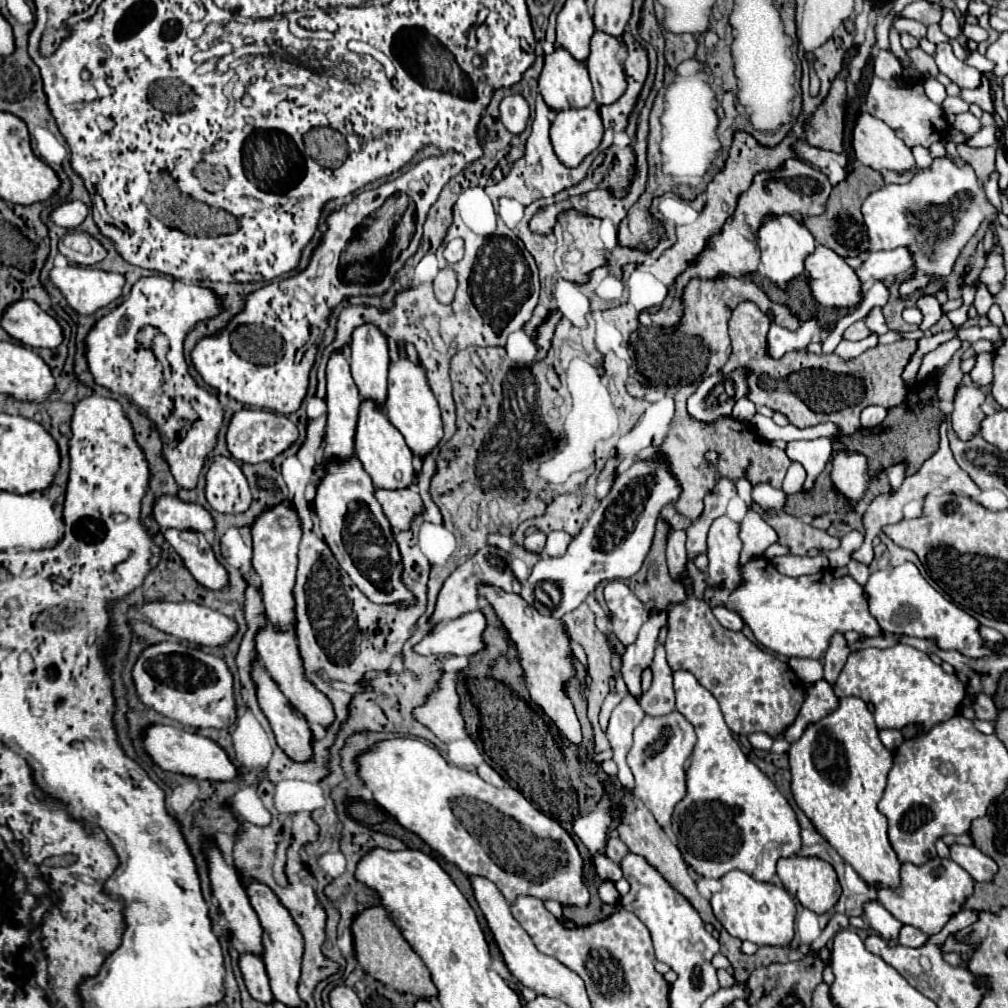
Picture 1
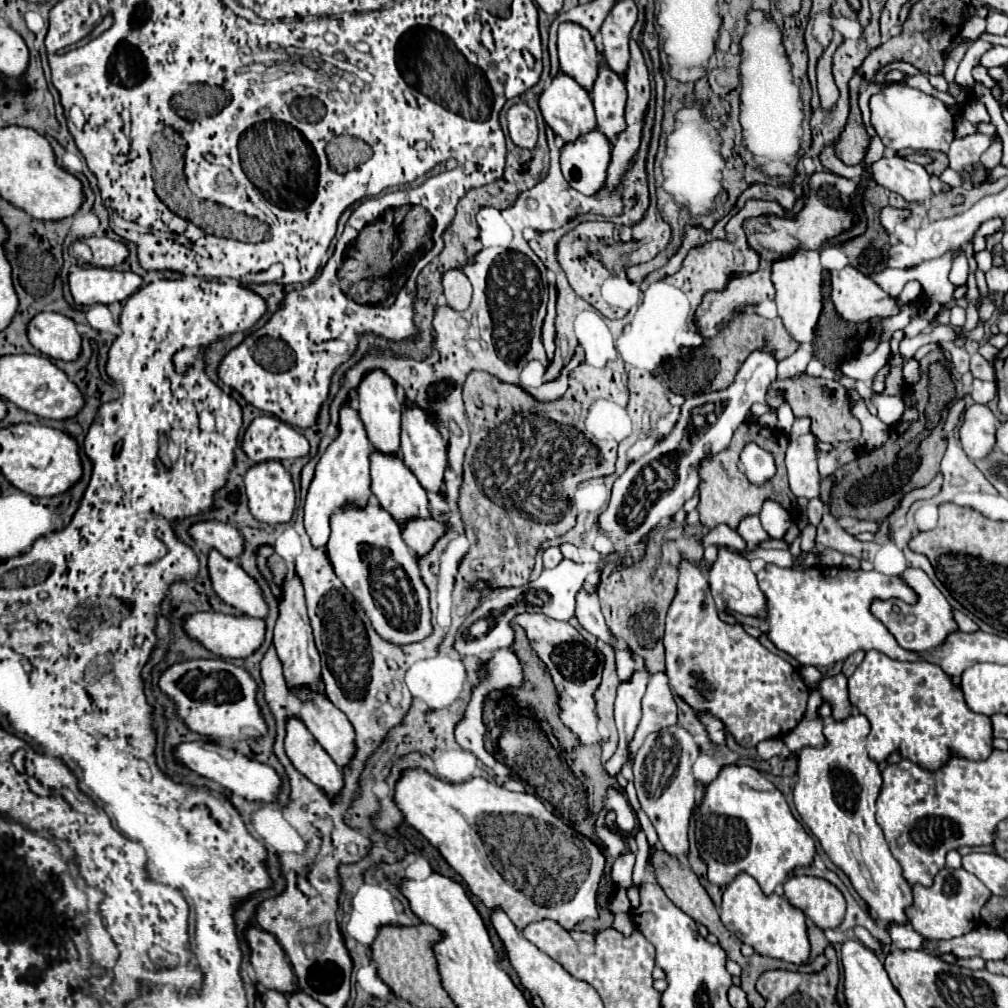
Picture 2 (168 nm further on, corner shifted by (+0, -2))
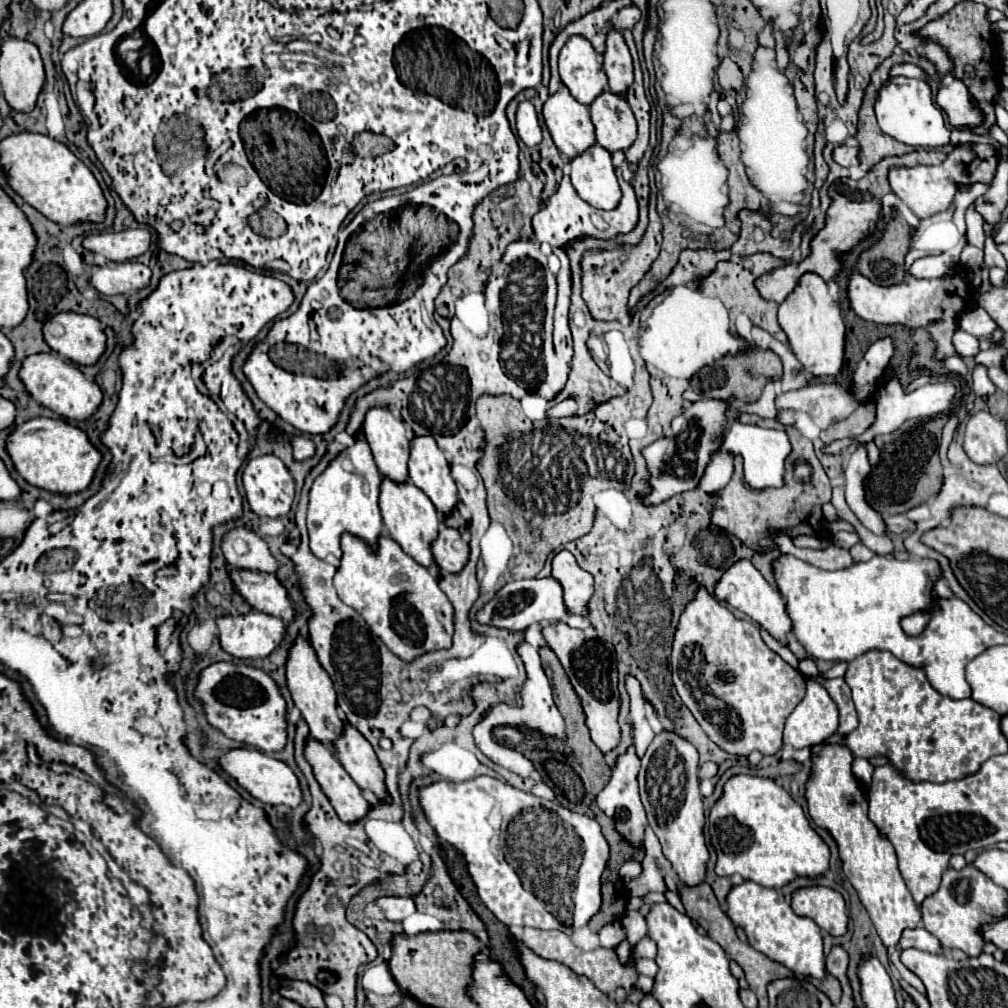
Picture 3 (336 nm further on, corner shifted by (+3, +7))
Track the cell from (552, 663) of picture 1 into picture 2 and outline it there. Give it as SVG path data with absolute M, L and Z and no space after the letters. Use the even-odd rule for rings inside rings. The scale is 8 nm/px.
M530 613L518 615L516 623L526 629L534 651L546 663L546 667L556 683L556 689L562 699L560 717L562 717L564 725L568 725L576 733L580 743L602 745L606 739L598 733L598 713L596 713L596 699L594 699L594 693L596 693L596 689L600 685L600 677L602 677L602 655L592 647L588 647L588 655L586 655L584 637L570 623L556 621L546 615L530 615Z

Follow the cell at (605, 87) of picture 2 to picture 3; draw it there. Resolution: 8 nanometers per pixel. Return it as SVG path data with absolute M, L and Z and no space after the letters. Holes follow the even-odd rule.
M605 90L591 102L589 110L591 110L591 120L595 124L597 144L607 148L609 152L625 150L633 144L633 140L637 138L637 122L635 122L635 116L633 116L623 94L613 94L611 90Z

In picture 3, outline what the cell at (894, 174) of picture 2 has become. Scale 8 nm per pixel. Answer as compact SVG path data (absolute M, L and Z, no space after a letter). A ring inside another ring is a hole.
M973 144L971 148L957 146L943 164L939 166L893 166L889 168L889 184L891 190L909 206L909 210L919 216L927 218L937 212L943 212L951 206L957 186L971 186L975 182L989 182L995 176L995 168L999 162L999 152L987 144Z

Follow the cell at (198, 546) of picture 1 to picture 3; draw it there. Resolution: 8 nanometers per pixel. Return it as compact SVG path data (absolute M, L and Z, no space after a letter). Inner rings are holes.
M233 568L229 570L229 578L237 594L245 598L245 602L257 610L271 616L281 618L283 622L293 620L293 606L287 598L287 590L275 578L275 574L267 572L243 572Z

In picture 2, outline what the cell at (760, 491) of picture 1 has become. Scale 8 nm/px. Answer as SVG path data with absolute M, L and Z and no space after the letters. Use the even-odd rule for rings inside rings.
M766 501L764 507L762 507L762 513L760 513L760 521L762 521L762 527L764 531L772 537L772 539L784 539L788 527L794 523L792 517L788 515L786 509L782 509L778 503L774 501Z

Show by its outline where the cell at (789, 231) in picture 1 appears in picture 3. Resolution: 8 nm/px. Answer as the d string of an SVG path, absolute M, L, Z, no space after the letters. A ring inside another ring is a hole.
M805 272L789 296L779 304L779 326L789 338L791 350L803 364L803 368L819 378L835 376L843 366L843 342L845 324L839 308L835 306L829 284L815 272Z

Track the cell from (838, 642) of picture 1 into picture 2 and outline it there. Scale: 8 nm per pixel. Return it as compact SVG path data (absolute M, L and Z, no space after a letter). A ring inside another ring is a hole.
M840 673L836 677L824 679L818 687L822 699L832 707L832 719L834 721L844 721L852 715L854 707L848 699L848 685L846 685L846 677Z

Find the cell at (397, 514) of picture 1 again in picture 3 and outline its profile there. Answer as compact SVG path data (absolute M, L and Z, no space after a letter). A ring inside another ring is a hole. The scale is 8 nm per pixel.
M443 524L437 538L431 542L431 554L441 570L459 572L467 562L469 546L455 528Z

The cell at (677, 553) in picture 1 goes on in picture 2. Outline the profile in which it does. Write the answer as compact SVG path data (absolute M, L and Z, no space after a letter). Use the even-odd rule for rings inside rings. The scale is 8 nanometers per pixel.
M690 561L680 563L678 593L668 609L666 617L666 675L674 693L684 699L696 713L710 713L724 723L728 735L736 739L740 747L756 747L766 739L782 739L804 717L810 689L802 681L800 673L784 661L780 655L770 653L756 637L748 635L740 623L724 623L718 617L714 599L708 589L708 579Z

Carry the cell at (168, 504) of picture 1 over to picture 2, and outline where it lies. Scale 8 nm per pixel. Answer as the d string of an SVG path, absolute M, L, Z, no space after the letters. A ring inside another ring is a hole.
M202 521L190 527L190 535L198 543L206 543L224 557L238 561L244 551L244 539L234 525L216 523L216 521Z

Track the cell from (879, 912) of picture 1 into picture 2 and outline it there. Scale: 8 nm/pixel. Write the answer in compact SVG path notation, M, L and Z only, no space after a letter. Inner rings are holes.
M892 925L890 937L892 937L894 947L898 947L898 949L920 951L924 947L924 937L920 933L916 933L912 927L906 927L906 925Z

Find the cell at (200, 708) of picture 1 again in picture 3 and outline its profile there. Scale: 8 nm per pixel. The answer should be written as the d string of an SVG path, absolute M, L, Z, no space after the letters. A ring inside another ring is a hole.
M213 662L199 674L195 698L203 702L207 722L227 738L267 754L283 750L287 740L285 700L279 694L277 684L263 670L233 662Z

